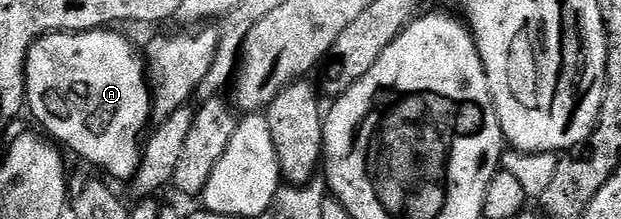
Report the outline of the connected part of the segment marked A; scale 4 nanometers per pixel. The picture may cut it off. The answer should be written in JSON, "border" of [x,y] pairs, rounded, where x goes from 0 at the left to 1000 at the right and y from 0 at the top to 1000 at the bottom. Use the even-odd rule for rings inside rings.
{"border":[[[188,137],[85,146],[81,164],[64,164],[50,205],[40,333],[47,416],[45,507],[53,507],[55,539],[81,603],[77,616],[93,662],[106,658],[140,744],[164,767],[171,808],[213,826],[221,744],[227,735],[224,644],[235,598],[233,562],[243,548],[243,406],[237,315],[222,224],[221,237],[214,224],[213,192],[193,164]]]}

